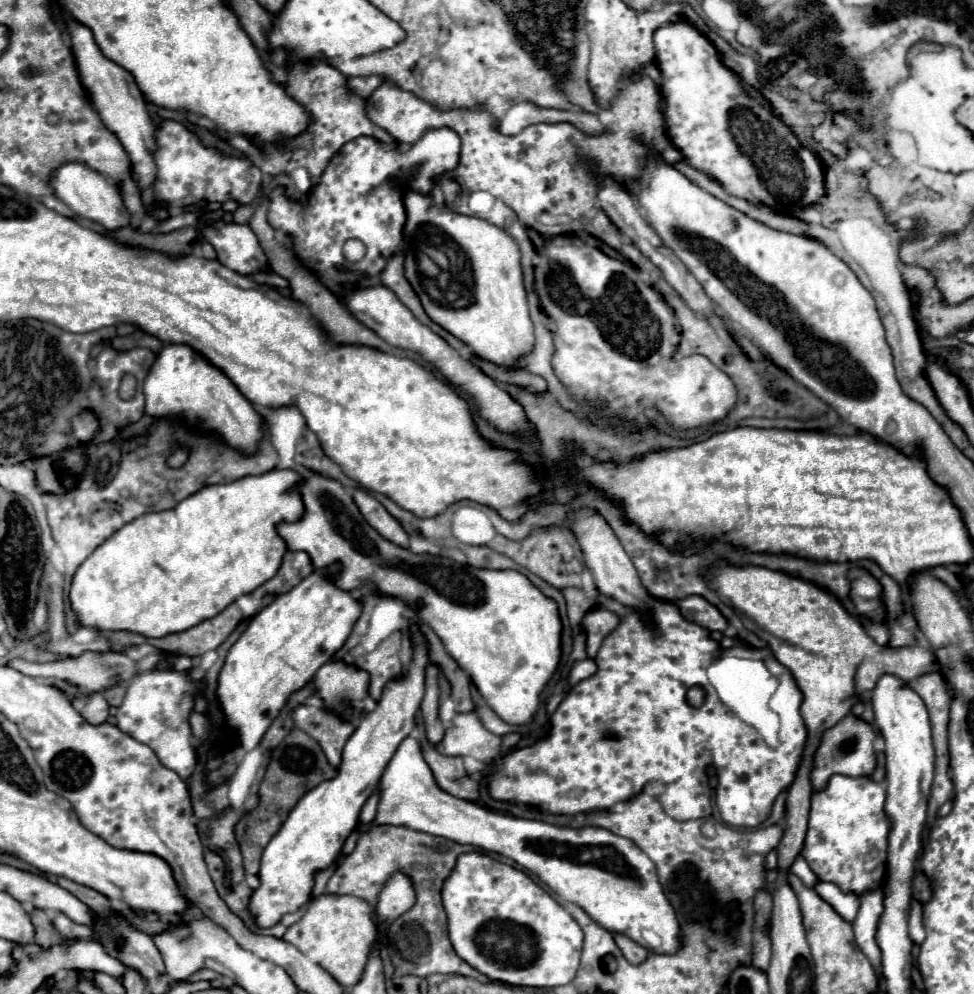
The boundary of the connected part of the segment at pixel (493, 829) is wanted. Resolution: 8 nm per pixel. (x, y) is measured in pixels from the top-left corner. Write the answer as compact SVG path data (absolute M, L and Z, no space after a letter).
M406 736L388 762L380 784L376 824L408 826L412 830L442 836L460 844L472 844L488 852L512 858L536 874L558 896L580 906L598 926L622 934L656 954L676 954L682 946L682 930L670 900L658 882L654 862L628 838L606 828L568 828L538 820L514 818L490 812L480 804L460 800L444 792L422 758L420 744Z

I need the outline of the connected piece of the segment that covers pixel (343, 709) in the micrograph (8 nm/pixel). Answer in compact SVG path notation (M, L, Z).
M330 658L324 662L318 672L310 680L314 684L314 694L322 700L324 710L338 716L342 722L360 722L364 710L362 704L368 698L368 688L370 688L370 674L354 664L346 664L344 660L334 660Z

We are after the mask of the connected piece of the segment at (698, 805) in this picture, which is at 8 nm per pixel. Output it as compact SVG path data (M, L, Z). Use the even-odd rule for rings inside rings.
M654 600L646 606L644 612L628 608L628 612L620 618L616 630L612 630L596 656L598 672L582 682L578 682L568 698L562 700L558 710L552 716L552 728L546 738L534 742L528 748L520 748L502 760L496 762L490 772L490 796L496 800L512 800L520 804L548 804L554 814L574 816L582 812L608 810L616 802L624 802L644 790L646 784L658 782L664 790L664 812L676 820L696 820L706 818L712 812L710 790L708 790L708 756L718 772L718 788L716 802L720 816L730 826L754 828L762 824L772 810L776 796L790 788L796 778L796 770L802 760L804 744L806 744L806 724L800 716L802 692L792 676L792 672L782 666L778 660L760 654L764 650L756 650L756 658L772 660L772 674L780 680L778 692L772 696L772 708L780 716L780 738L782 744L778 748L762 746L758 736L750 726L740 722L716 696L716 690L708 682L706 670L710 664L722 658L724 650L718 640L712 638L712 632L698 622L686 620L680 614L680 608L674 602ZM692 686L704 688L704 702L700 708L694 708L686 700L686 692Z

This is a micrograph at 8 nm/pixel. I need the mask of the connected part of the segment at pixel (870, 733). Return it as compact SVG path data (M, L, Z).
M848 714L834 728L826 730L822 734L820 746L816 748L814 758L812 758L812 772L810 772L812 790L814 792L824 790L830 776L834 776L834 774L844 774L844 776L852 776L852 778L870 776L876 768L876 752L874 752L876 736L878 736L876 728L870 722L866 722L854 714Z

